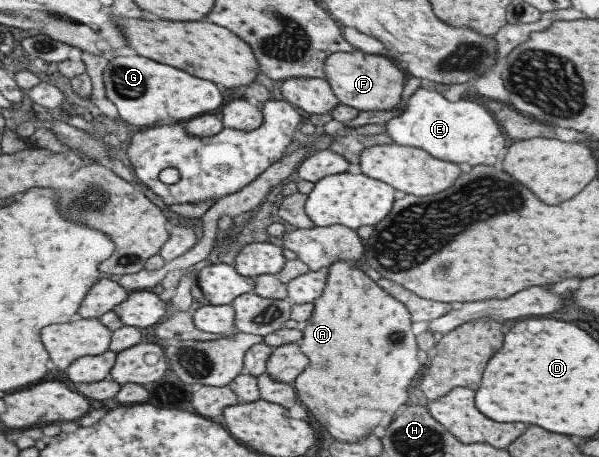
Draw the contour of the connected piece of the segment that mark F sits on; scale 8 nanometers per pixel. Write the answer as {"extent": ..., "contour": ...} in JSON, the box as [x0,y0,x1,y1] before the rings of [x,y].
{"extent":[323,51,404,111],"contour":[[[362,51],[335,52],[324,59],[323,72],[338,103],[359,111],[390,110],[398,104],[404,87],[404,74],[392,59]]]}

